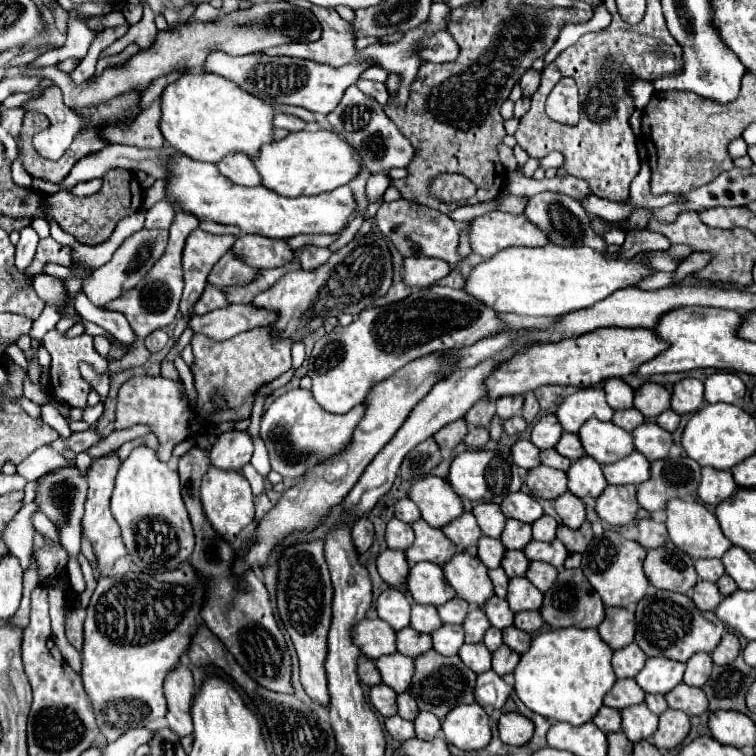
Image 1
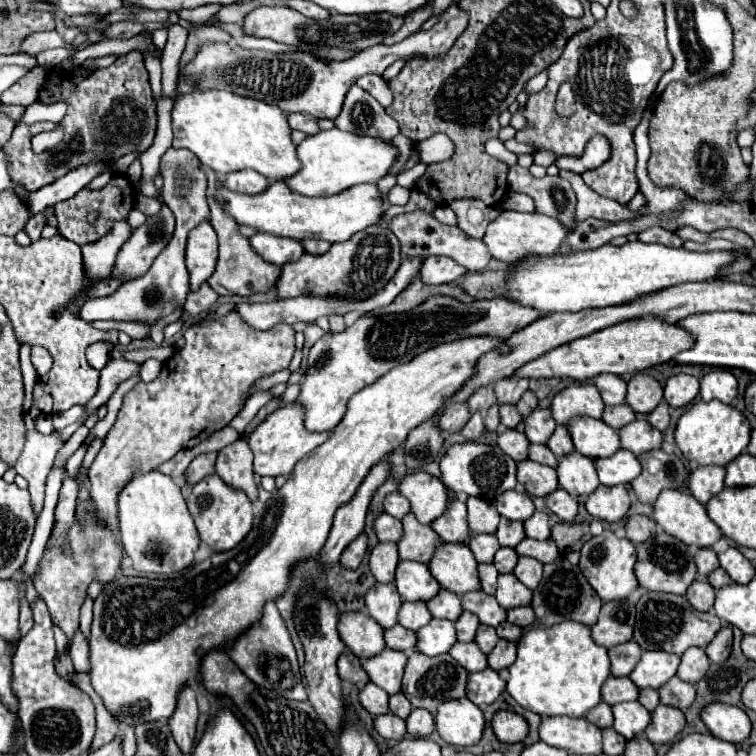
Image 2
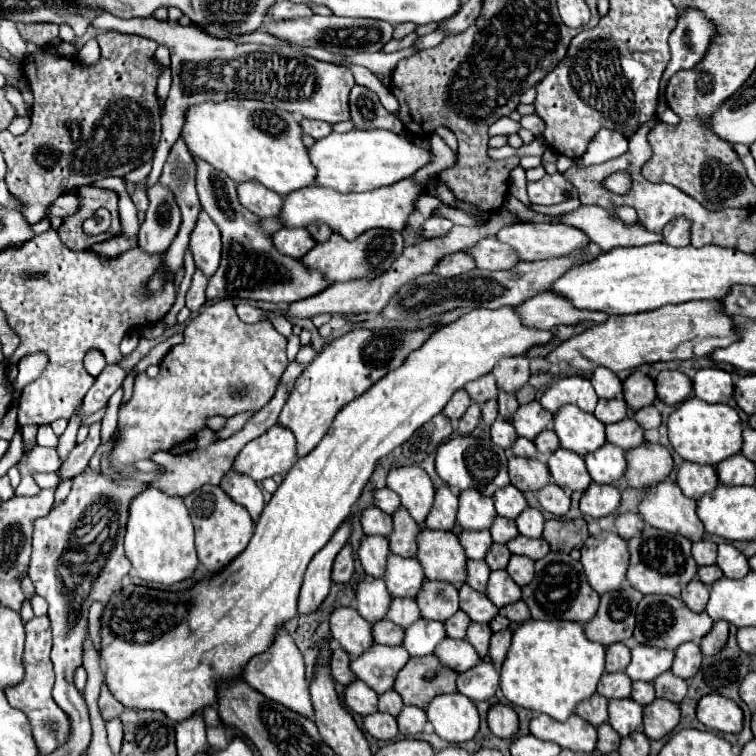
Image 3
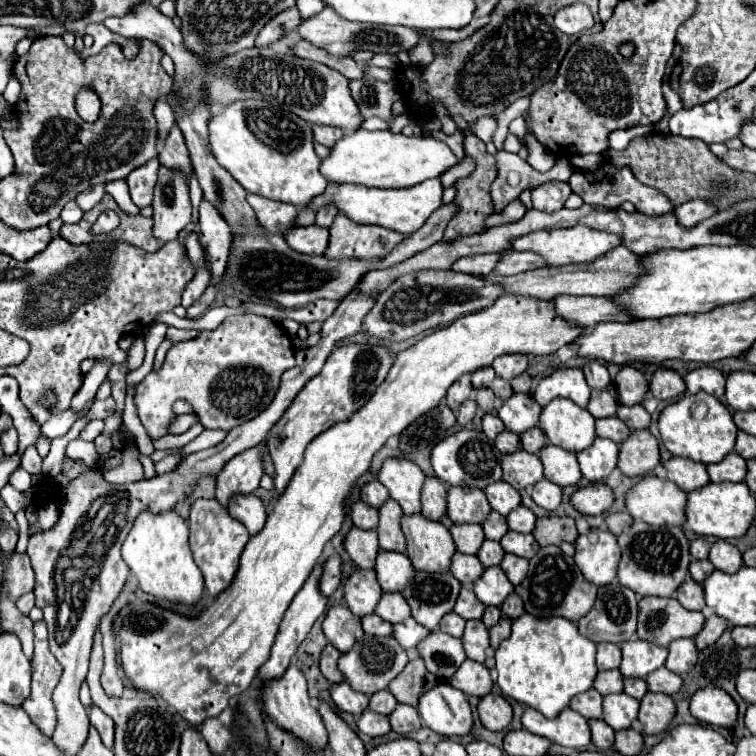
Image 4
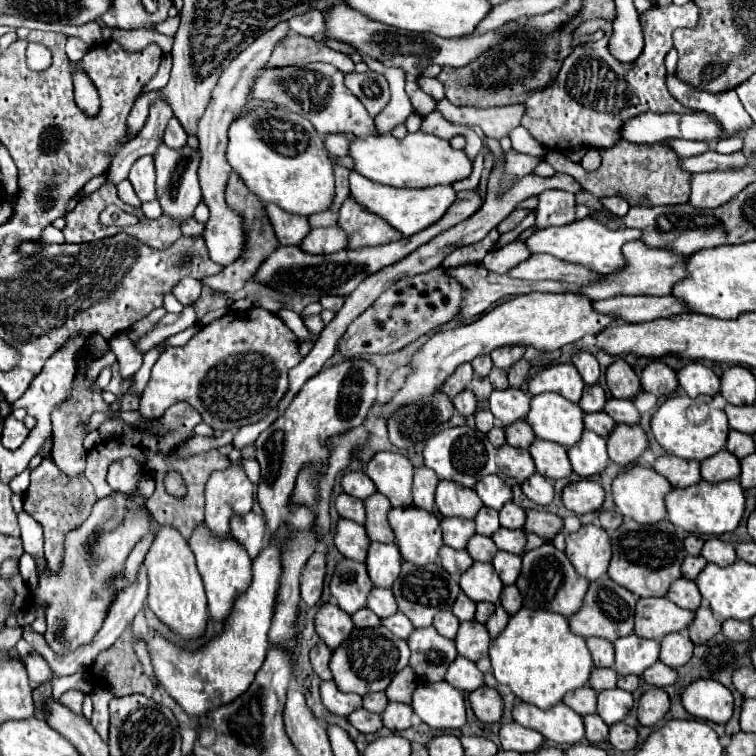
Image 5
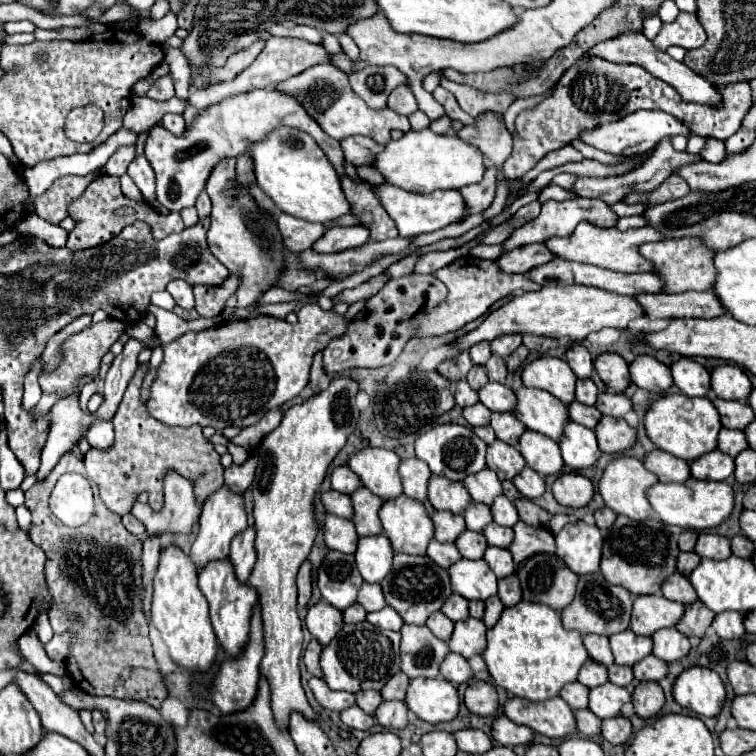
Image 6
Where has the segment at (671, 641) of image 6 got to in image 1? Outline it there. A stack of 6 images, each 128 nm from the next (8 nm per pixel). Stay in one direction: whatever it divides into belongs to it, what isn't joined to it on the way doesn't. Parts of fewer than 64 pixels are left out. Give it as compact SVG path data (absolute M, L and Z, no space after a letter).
M696 652L692 660L686 662L686 672L684 672L684 684L688 686L702 686L712 672L712 658L710 654Z

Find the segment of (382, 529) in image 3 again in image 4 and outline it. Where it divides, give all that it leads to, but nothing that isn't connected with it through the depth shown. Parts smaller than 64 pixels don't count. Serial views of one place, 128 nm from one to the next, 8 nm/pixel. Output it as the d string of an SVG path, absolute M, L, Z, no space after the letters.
M362 500L350 504L350 518L354 522L354 526L362 528L362 530L372 530L378 524L378 510L364 504Z

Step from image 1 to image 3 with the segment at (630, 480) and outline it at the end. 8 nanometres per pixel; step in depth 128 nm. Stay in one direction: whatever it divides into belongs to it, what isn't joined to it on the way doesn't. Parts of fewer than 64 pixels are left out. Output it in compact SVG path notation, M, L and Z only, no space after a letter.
M604 444L596 452L584 456L586 468L596 484L614 484L626 470L624 450L616 448L614 444Z

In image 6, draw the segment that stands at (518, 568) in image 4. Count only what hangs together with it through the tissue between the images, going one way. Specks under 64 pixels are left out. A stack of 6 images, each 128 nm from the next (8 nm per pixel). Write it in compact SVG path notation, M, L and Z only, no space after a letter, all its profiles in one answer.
M488 546L486 552L484 552L484 560L486 564L490 566L490 570L498 576L498 578L504 578L504 576L510 576L514 570L516 570L516 564L510 556L510 552L506 548L496 548L496 546Z

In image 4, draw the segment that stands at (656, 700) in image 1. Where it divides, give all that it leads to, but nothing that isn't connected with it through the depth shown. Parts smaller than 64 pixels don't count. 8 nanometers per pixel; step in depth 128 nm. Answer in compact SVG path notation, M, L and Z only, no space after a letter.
M624 678L624 692L636 700L642 700L642 696L648 692L648 688L642 678Z

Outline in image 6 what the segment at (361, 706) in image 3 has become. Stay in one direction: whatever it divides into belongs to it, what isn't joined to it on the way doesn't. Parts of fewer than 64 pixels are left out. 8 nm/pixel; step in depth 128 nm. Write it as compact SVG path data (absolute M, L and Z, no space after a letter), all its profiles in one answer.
M310 678L308 680L308 686L316 698L316 702L320 706L324 706L326 710L334 710L334 712L342 712L344 708L350 708L356 704L354 700L354 694L352 692L334 692L328 688L328 684L322 680L322 678Z

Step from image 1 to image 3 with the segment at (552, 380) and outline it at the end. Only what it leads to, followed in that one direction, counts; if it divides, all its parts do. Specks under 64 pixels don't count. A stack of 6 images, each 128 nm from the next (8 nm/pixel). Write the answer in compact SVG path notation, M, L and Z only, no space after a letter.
M698 300L656 312L644 312L636 316L610 316L604 324L594 324L584 332L564 340L548 354L550 364L566 362L578 370L594 370L604 366L612 372L634 370L642 364L662 360L692 360L706 358L716 348L726 348L736 342L736 320L722 310L718 300Z

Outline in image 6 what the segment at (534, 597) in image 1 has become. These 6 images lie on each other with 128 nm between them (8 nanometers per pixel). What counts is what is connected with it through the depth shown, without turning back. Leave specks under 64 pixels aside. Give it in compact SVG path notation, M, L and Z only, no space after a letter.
M462 558L448 568L452 592L464 596L466 600L486 600L496 594L498 578L484 560Z

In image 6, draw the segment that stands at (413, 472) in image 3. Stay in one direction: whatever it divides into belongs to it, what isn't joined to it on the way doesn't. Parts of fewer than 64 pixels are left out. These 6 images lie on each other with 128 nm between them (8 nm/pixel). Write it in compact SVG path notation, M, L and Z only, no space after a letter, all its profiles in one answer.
M386 448L358 450L350 454L346 462L346 466L358 474L362 484L382 500L402 494L398 464L400 456Z

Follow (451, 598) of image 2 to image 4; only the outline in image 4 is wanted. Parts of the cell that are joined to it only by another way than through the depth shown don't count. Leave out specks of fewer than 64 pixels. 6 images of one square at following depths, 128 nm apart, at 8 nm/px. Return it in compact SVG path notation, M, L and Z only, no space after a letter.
M416 570L412 584L406 584L402 594L412 608L412 618L428 630L436 630L440 618L456 604L460 582L450 572L420 572Z

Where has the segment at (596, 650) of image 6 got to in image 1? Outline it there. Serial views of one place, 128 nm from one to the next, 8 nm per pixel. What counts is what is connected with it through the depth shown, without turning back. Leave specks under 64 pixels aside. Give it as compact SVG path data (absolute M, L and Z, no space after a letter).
M636 642L616 650L612 656L612 668L618 678L634 678L636 672L644 668L644 662L646 662L646 656Z

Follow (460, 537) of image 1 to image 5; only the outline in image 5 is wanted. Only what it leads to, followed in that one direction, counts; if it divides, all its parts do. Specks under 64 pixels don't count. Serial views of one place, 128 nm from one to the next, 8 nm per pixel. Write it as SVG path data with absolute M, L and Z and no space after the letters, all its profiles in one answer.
M426 466L414 468L414 482L412 482L414 506L432 512L436 486L438 486L438 476L430 468L426 468Z

